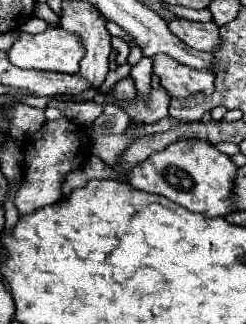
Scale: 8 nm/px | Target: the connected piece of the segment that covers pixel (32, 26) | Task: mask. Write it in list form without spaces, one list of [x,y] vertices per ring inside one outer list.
[[[32,16],[30,20],[26,20],[26,22],[20,26],[20,30],[30,32],[30,34],[38,34],[38,32],[44,32],[48,26],[50,26],[48,22],[44,22],[44,20],[40,20],[40,18]]]

